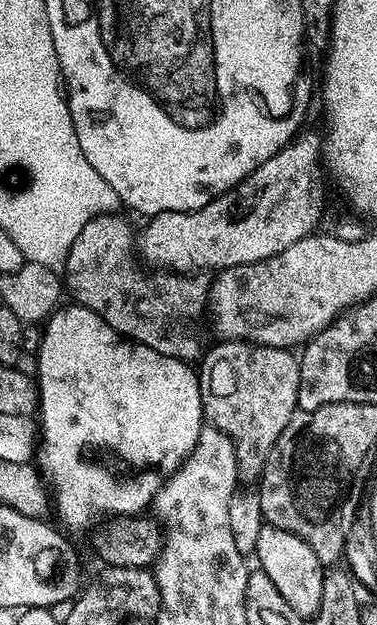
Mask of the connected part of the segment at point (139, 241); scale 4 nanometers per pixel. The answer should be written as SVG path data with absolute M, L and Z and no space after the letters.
M309 128L303 129L295 134L294 139L284 148L280 148L280 152L276 152L276 156L272 156L268 160L264 160L264 164L260 164L260 168L256 168L247 176L244 181L239 182L233 190L229 190L227 194L221 194L219 198L214 198L208 204L204 204L202 210L190 210L186 214L184 212L164 212L163 214L153 215L149 219L150 222L146 226L146 231L139 233L136 238L136 250L140 255L141 261L147 267L165 270L167 272L177 272L180 274L194 274L195 272L217 272L227 270L233 266L243 266L244 264L252 264L260 260L268 260L272 256L276 256L280 252L284 252L284 248L292 248L292 244L296 244L296 240L307 238L309 234L315 233L318 217L322 214L322 197L325 196L326 190L322 187L322 178L324 182L324 138L321 133L313 134Z

